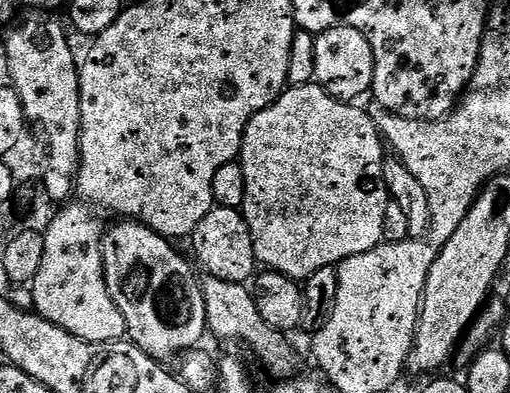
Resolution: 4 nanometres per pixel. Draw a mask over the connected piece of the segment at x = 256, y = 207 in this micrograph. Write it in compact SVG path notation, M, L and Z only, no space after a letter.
M297 84L288 87L265 110L258 112L247 124L243 135L243 151L241 163L245 170L245 202L242 214L253 238L255 259L264 269L285 274L296 282L305 282L317 270L335 268L345 258L353 258L353 254L365 254L365 250L373 250L378 244L384 243L382 226L385 221L385 208L389 201L385 178L383 177L383 161L385 159L385 141L379 134L379 128L371 121L366 111L355 108L354 103L338 100L319 84Z

